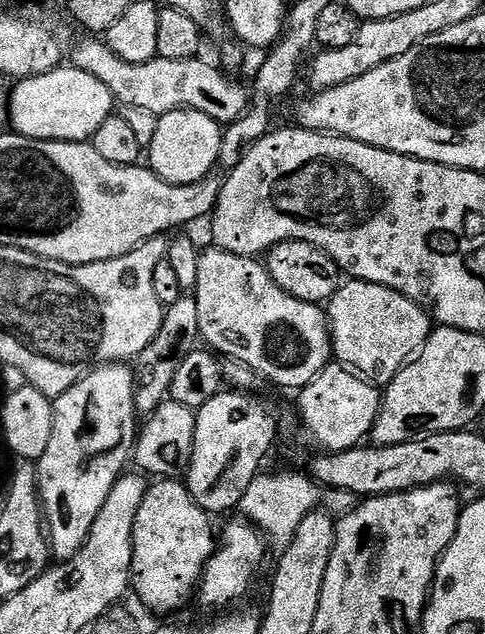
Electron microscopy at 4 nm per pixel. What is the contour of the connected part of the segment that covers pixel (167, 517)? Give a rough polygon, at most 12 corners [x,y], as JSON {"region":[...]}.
{"region":[[181,480],[136,511],[130,583],[152,612],[195,596],[216,529]]}

